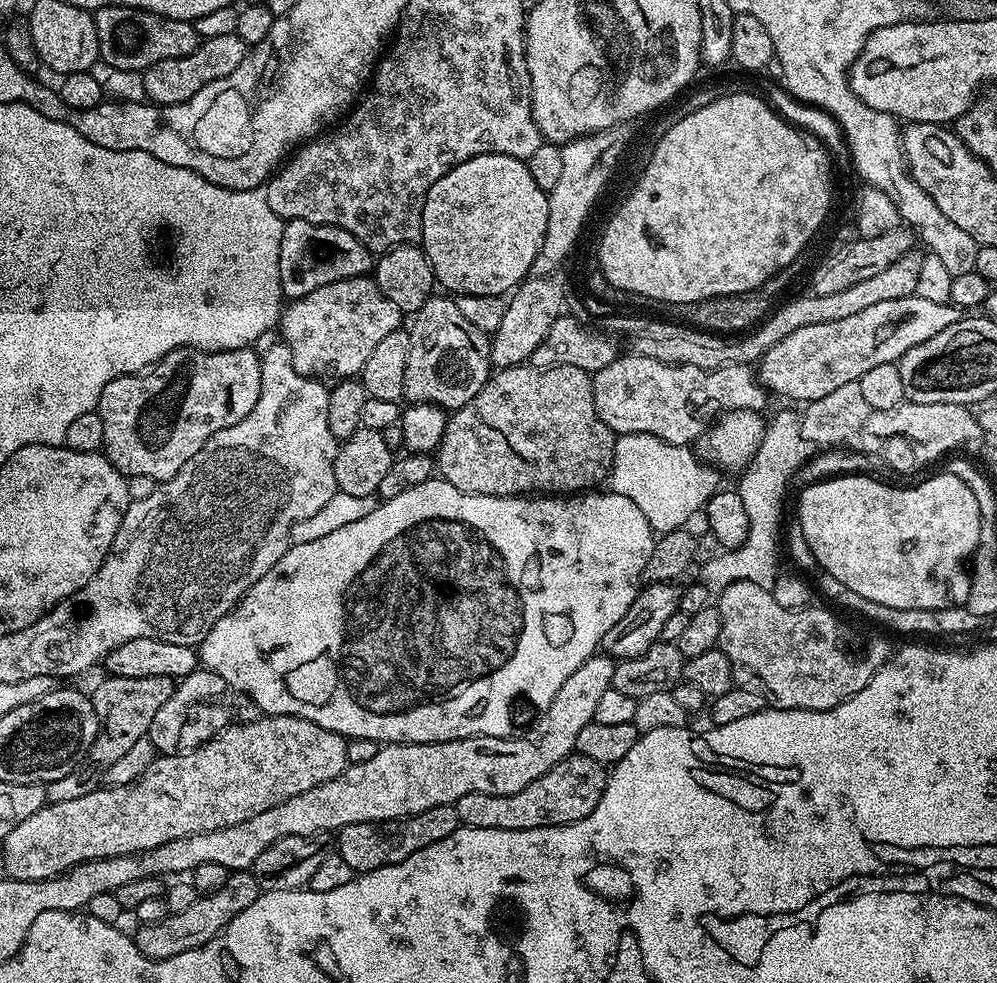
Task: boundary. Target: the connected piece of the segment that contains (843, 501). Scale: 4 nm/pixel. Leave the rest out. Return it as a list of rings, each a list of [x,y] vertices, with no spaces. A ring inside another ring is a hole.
[[[940,470],[937,476],[932,476],[929,480],[924,480],[921,484],[916,484],[913,488],[900,488],[901,486],[893,486],[884,483],[883,480],[877,478],[872,474],[849,474],[847,476],[834,476],[827,480],[817,480],[816,483],[807,485],[803,489],[804,493],[800,496],[800,532],[804,535],[804,540],[808,543],[808,548],[812,551],[812,556],[841,584],[844,588],[849,588],[850,591],[856,595],[860,600],[869,600],[870,602],[878,602],[882,606],[890,606],[898,610],[938,610],[939,608],[954,608],[957,606],[967,605],[968,595],[970,594],[970,568],[969,561],[971,561],[978,542],[980,541],[980,515],[978,514],[978,502],[974,502],[974,494],[970,494],[970,486],[966,486],[966,482],[962,482],[962,478],[958,478],[954,474],[950,474],[947,470]]]

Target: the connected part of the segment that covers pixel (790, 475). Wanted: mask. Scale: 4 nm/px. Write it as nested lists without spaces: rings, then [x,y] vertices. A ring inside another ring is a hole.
[[[784,406],[776,417],[766,424],[764,437],[757,452],[739,474],[738,491],[742,503],[746,505],[746,514],[750,514],[750,534],[741,548],[725,550],[718,558],[700,564],[699,583],[704,584],[711,594],[726,590],[735,580],[754,580],[768,582],[777,575],[776,559],[780,552],[776,543],[780,540],[780,515],[784,512],[784,495],[788,492],[788,483],[797,479],[802,465],[808,463],[814,455],[814,446],[806,434],[802,434],[801,413],[795,407]]]

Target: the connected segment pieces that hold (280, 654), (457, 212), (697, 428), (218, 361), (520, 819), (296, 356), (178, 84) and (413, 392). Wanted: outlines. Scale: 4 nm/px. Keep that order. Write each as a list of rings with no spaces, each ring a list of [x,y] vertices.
[[[442,478],[428,479],[422,482],[421,485],[403,491],[396,498],[377,503],[376,508],[370,510],[370,514],[366,514],[366,518],[358,518],[358,522],[347,523],[339,527],[338,530],[331,531],[324,538],[317,538],[312,542],[293,543],[288,552],[282,554],[282,558],[278,558],[278,562],[274,562],[274,566],[270,566],[270,570],[266,570],[266,574],[262,574],[262,578],[258,578],[258,582],[250,585],[247,594],[226,615],[218,618],[218,622],[214,622],[214,626],[210,626],[210,630],[204,635],[204,641],[198,645],[199,663],[208,671],[221,676],[228,683],[228,687],[233,693],[255,702],[260,707],[263,715],[306,718],[310,722],[314,722],[331,732],[336,732],[348,740],[370,738],[371,740],[380,741],[381,745],[441,744],[451,740],[465,740],[471,736],[506,738],[507,736],[516,736],[523,733],[520,732],[523,728],[530,727],[535,720],[537,723],[544,713],[548,711],[550,702],[554,702],[554,694],[558,694],[558,690],[562,690],[562,682],[566,682],[566,678],[570,678],[570,674],[574,674],[574,670],[578,670],[578,666],[582,666],[591,656],[597,655],[598,649],[603,645],[606,638],[606,630],[610,630],[610,626],[614,626],[614,622],[618,622],[618,618],[622,618],[622,614],[626,614],[626,610],[630,610],[634,598],[640,593],[642,581],[648,571],[648,563],[650,562],[650,554],[654,543],[654,533],[650,522],[646,522],[642,510],[638,510],[638,506],[634,506],[634,502],[630,502],[630,498],[622,498],[622,494],[611,490],[600,491],[604,490],[588,490],[583,494],[569,495],[567,498],[560,494],[544,494],[539,498],[533,498],[528,494],[522,496],[479,496],[478,494],[458,490],[454,486],[450,486],[450,482],[446,482]]]
[[[482,154],[454,166],[430,190],[422,206],[422,234],[419,243],[432,267],[435,283],[445,293],[504,296],[524,283],[542,246],[548,217],[548,193],[530,178],[527,163],[502,154]]]
[[[624,354],[617,355],[616,360],[610,362],[610,366],[602,366],[602,370],[598,370],[592,376],[592,389],[594,390],[594,410],[598,410],[598,418],[602,418],[602,422],[606,422],[606,426],[610,426],[612,432],[617,434],[654,434],[671,444],[682,444],[685,446],[691,445],[693,443],[691,440],[697,439],[696,441],[699,441],[708,431],[713,421],[721,414],[729,411],[760,412],[763,409],[763,404],[770,400],[769,393],[764,385],[760,383],[757,373],[749,365],[739,364],[738,366],[722,366],[718,370],[702,370],[698,366],[667,364],[654,358],[635,354],[628,354],[628,356],[624,356]]]
[[[175,348],[170,350],[151,370],[134,376],[119,376],[106,386],[100,395],[98,411],[102,418],[104,435],[103,455],[125,477],[146,475],[163,482],[178,474],[202,446],[218,430],[234,426],[254,410],[258,394],[262,390],[260,356],[252,348],[239,348],[225,352],[203,352],[197,348]]]
[[[573,754],[558,762],[558,766],[546,770],[542,778],[534,778],[530,786],[522,786],[518,794],[462,794],[462,798],[458,798],[455,803],[456,813],[463,827],[478,830],[534,830],[546,826],[562,826],[586,818],[590,810],[598,806],[607,784],[608,772],[605,765],[594,762],[594,758]]]
[[[371,275],[318,286],[318,290],[310,290],[310,294],[289,305],[280,314],[279,339],[290,350],[296,369],[313,378],[332,376],[333,381],[338,381],[359,377],[374,346],[401,327],[400,308],[382,294]]]
[[[235,32],[222,34],[218,38],[204,40],[194,50],[194,54],[182,58],[166,58],[154,66],[145,68],[142,75],[144,78],[144,94],[154,104],[181,104],[202,86],[210,86],[210,82],[218,82],[218,78],[226,78],[226,74],[234,74],[238,66],[242,66],[242,58],[246,58],[250,45],[242,42]]]
[[[444,294],[429,296],[411,320],[403,399],[413,404],[437,404],[445,410],[466,406],[494,371],[489,333],[473,326],[458,311],[455,299]]]

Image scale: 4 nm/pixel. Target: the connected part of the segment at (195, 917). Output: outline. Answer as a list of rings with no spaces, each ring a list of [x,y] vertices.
[[[233,871],[228,877],[226,886],[222,886],[222,890],[209,896],[199,897],[194,902],[194,906],[188,907],[187,910],[171,913],[166,918],[162,918],[162,922],[140,924],[137,932],[134,932],[138,950],[151,960],[165,960],[174,958],[186,950],[200,948],[206,942],[210,942],[210,938],[223,932],[224,927],[231,920],[238,918],[238,914],[242,914],[242,910],[246,910],[246,906],[252,905],[260,896],[261,891],[262,889],[252,877],[251,871]]]

